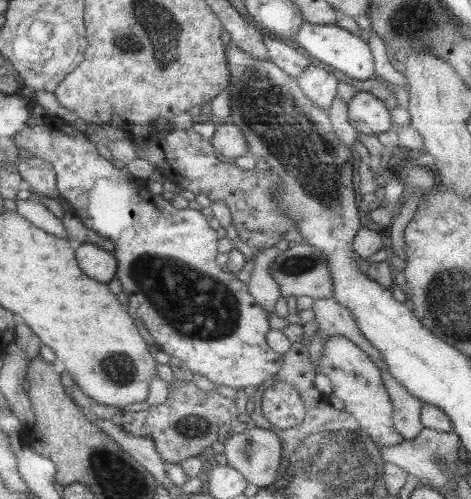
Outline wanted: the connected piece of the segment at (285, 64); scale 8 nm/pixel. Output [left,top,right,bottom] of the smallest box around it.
[263,33,312,78]

